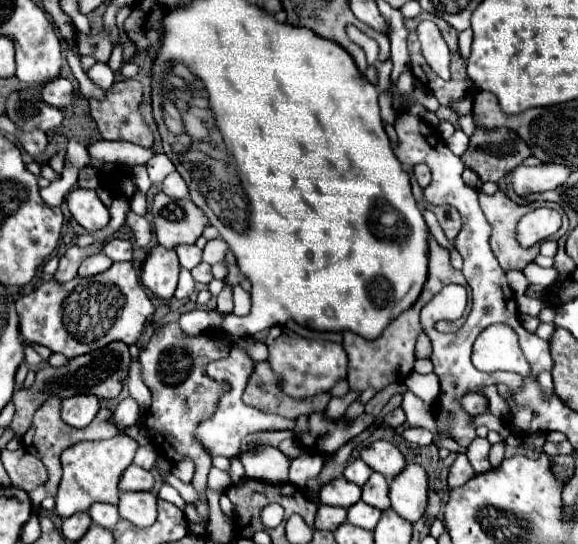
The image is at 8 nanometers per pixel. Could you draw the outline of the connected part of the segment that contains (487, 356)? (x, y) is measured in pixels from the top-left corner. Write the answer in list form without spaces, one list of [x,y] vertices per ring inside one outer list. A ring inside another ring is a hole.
[[[503,324],[489,326],[487,330],[483,330],[479,334],[479,338],[473,344],[473,364],[479,370],[515,370],[523,376],[527,376],[527,372],[529,372],[529,364],[527,364],[523,352],[519,350],[517,334],[509,326],[503,326]]]

